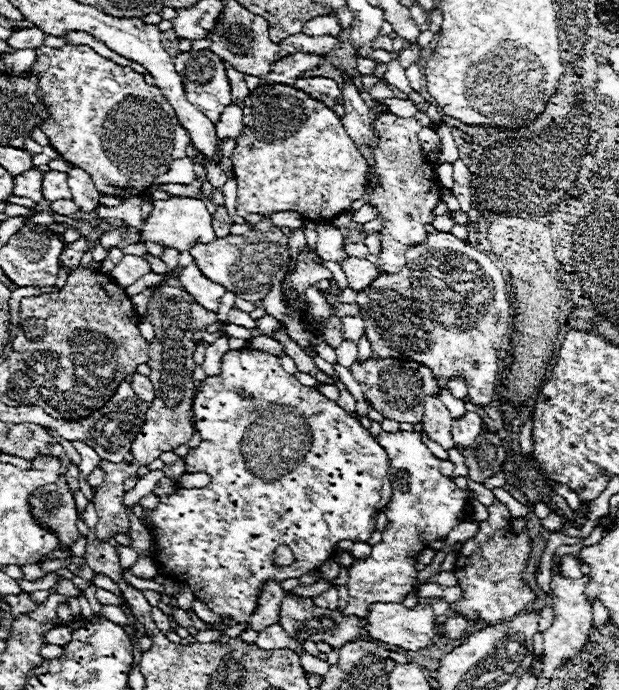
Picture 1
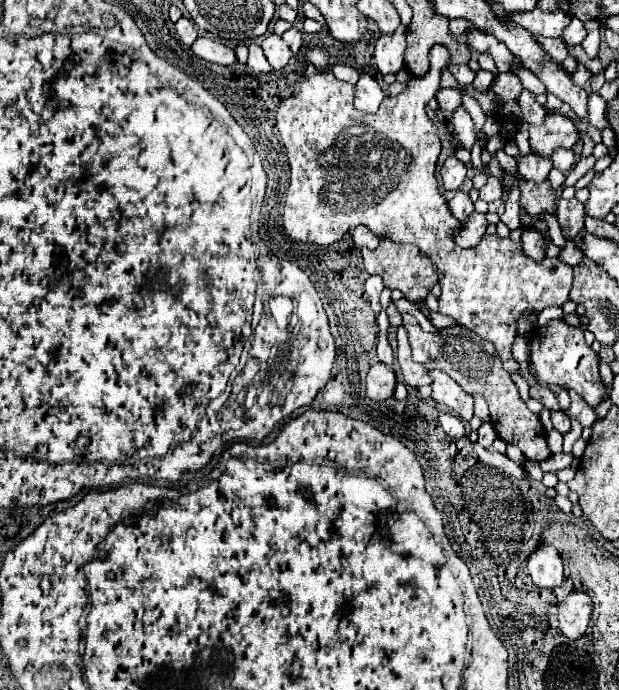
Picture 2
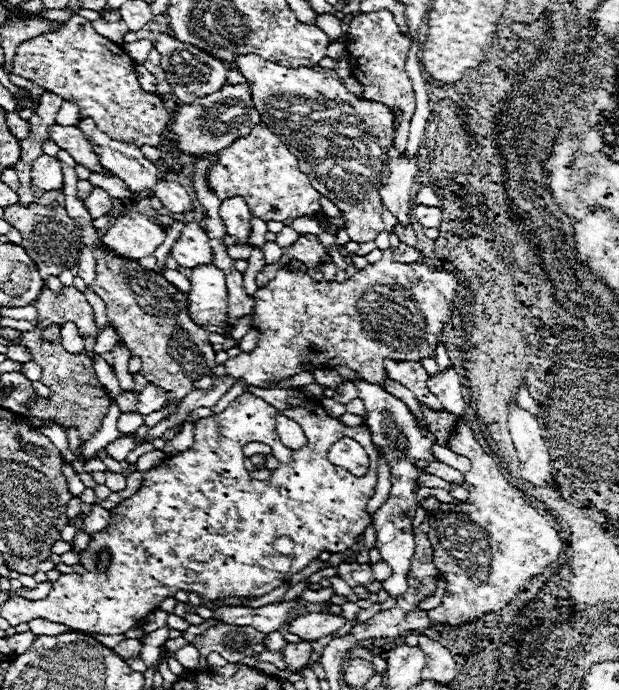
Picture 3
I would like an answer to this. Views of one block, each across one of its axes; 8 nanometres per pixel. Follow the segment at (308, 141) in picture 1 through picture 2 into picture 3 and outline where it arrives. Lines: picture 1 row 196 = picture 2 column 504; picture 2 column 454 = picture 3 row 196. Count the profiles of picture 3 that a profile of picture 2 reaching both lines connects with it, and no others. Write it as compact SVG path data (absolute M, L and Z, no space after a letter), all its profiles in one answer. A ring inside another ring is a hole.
M256 124L252 134L234 140L230 148L220 152L218 164L210 170L208 184L220 200L242 196L248 202L252 215L265 222L316 216L322 210L320 192L316 192L310 180L300 172L298 158L280 142L278 136L266 130L264 124Z

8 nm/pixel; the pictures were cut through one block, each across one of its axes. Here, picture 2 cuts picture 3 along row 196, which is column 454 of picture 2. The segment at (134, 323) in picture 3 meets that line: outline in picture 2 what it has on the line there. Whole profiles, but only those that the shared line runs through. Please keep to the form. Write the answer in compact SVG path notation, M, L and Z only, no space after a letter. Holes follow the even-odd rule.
M450 66L448 70L450 70L450 74L458 80L460 86L472 84L472 80L474 80L474 76L476 76L476 74L470 70L470 66Z

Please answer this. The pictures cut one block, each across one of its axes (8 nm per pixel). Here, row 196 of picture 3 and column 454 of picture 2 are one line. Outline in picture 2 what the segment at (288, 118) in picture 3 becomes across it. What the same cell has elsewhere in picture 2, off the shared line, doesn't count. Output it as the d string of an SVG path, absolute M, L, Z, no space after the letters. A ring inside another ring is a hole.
M404 314L404 328L408 330L410 338L410 348L412 348L412 358L426 368L438 368L444 370L448 376L452 376L468 394L482 394L490 406L490 420L494 426L498 438L516 444L522 454L530 462L542 462L552 456L548 444L546 444L546 430L542 422L538 420L538 414L530 412L526 404L522 402L516 384L510 380L510 374L502 368L502 360L496 354L494 346L486 340L482 340L478 334L472 334L472 330L464 330L462 326L452 326L444 328L438 334L424 332L418 322L410 316Z

